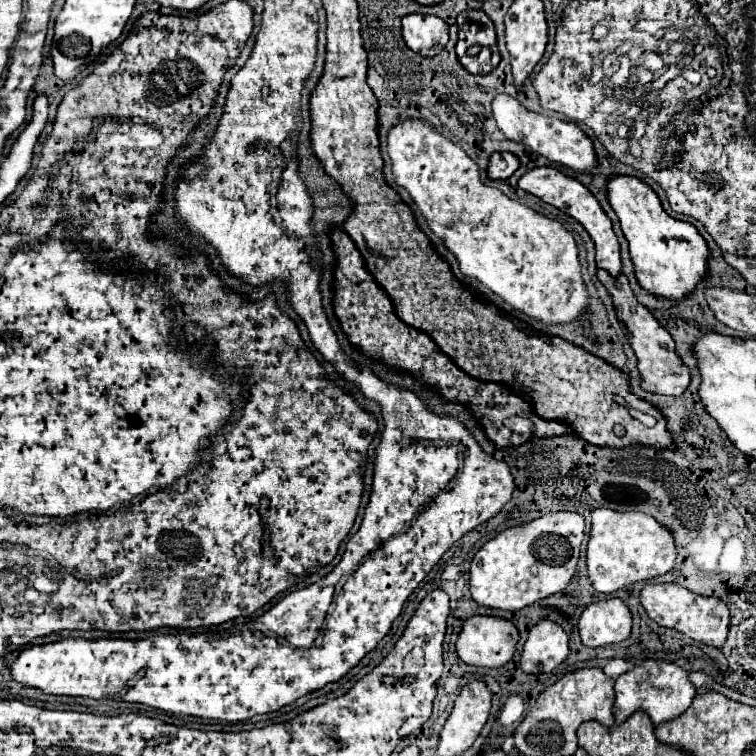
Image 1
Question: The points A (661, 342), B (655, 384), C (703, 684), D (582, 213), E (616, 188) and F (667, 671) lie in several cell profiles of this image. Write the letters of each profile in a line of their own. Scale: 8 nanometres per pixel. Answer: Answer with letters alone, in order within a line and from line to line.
A B
C
D
E
F

